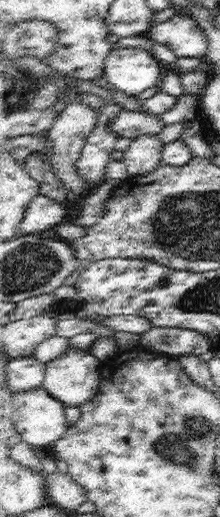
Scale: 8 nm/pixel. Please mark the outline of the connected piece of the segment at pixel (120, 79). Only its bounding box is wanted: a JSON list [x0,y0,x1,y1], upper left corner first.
[105,48,162,95]

